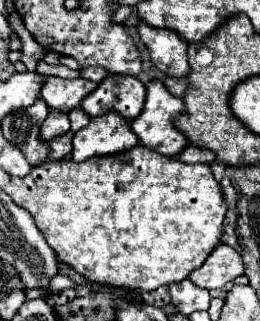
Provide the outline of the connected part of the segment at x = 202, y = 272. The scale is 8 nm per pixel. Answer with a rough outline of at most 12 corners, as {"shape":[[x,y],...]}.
{"shape":[[220,243],[190,281],[220,289],[244,273],[240,255]]}

